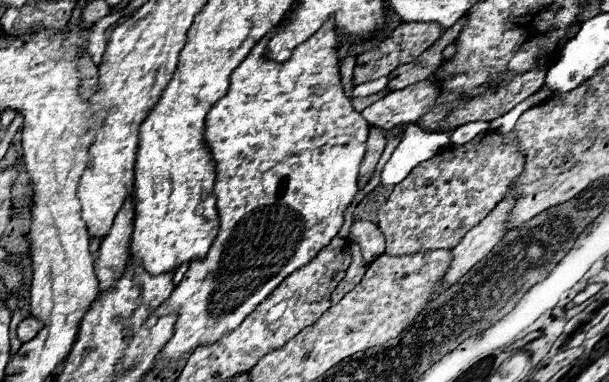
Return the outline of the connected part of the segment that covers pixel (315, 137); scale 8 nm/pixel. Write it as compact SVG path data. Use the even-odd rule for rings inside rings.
M333 16L309 40L299 44L287 62L267 58L267 40L275 36L277 30L279 26L271 28L261 44L255 44L239 68L231 72L227 94L217 100L207 114L203 136L211 150L217 174L213 196L219 212L219 234L207 256L201 262L189 264L187 274L175 286L169 300L165 300L153 312L149 322L145 322L145 328L151 328L157 316L177 314L175 332L169 338L169 344L157 354L155 364L179 360L185 352L213 344L227 332L235 330L291 272L305 266L331 242L333 236L337 236L343 224L343 212L359 192L357 176L365 156L369 124L351 106L351 100L343 90L337 60L339 40Z

